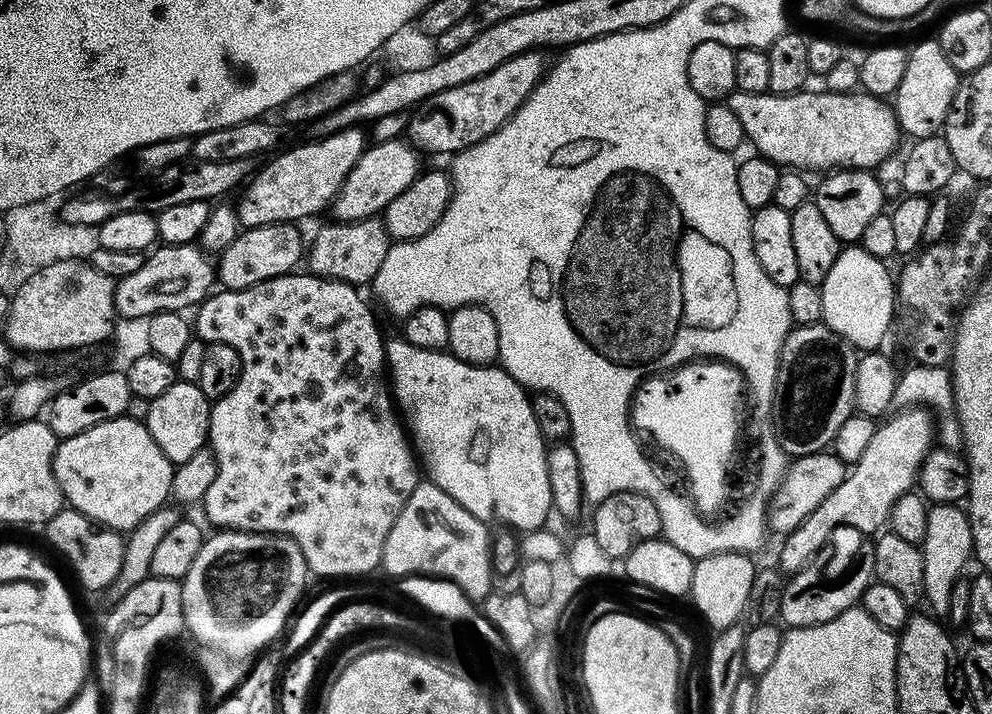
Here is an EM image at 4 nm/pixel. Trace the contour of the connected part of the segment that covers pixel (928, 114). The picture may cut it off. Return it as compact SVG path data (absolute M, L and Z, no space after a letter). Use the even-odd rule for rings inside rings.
M932 38L922 41L921 44L911 45L906 71L894 93L894 111L901 133L905 137L912 136L913 141L937 135L947 121L947 114L961 79L961 73L956 72L950 62L946 62L946 54L942 54L939 39Z

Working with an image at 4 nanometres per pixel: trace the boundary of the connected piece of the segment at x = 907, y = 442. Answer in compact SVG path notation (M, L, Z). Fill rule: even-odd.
M911 407L899 411L892 417L894 418L890 419L886 424L881 423L877 427L873 438L870 438L869 445L866 446L865 453L853 465L841 486L838 486L833 494L828 495L795 531L789 533L783 539L785 542L780 550L780 564L778 563L778 566L785 575L791 576L795 572L800 572L815 557L816 553L826 546L824 545L826 540L839 525L853 526L854 529L860 530L864 534L870 534L870 536L881 531L887 525L893 503L902 494L913 489L920 467L933 447L936 426L931 413L921 407Z

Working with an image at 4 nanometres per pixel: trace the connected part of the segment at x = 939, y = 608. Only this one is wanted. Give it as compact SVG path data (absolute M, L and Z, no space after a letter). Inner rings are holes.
M932 504L926 518L926 534L922 545L922 571L926 577L924 600L933 608L937 617L947 617L950 610L950 594L954 594L954 582L965 575L964 567L973 559L972 527L968 513L960 504Z

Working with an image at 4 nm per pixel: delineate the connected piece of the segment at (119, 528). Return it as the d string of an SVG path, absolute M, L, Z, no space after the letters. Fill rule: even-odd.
M126 415L110 422L102 422L82 434L74 434L68 440L60 440L56 445L54 467L56 481L64 493L65 501L97 525L120 534L131 532L151 512L165 507L172 491L174 465L168 461L166 454L162 454L147 427L141 421L131 420Z

